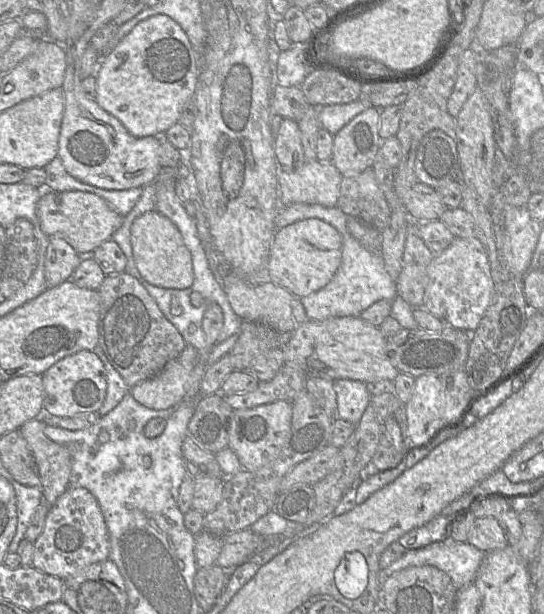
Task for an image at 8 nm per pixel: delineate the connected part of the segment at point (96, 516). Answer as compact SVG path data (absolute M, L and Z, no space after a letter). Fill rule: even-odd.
M69 487L49 508L44 528L34 542L32 566L62 580L109 559L110 541L102 511L86 488Z

